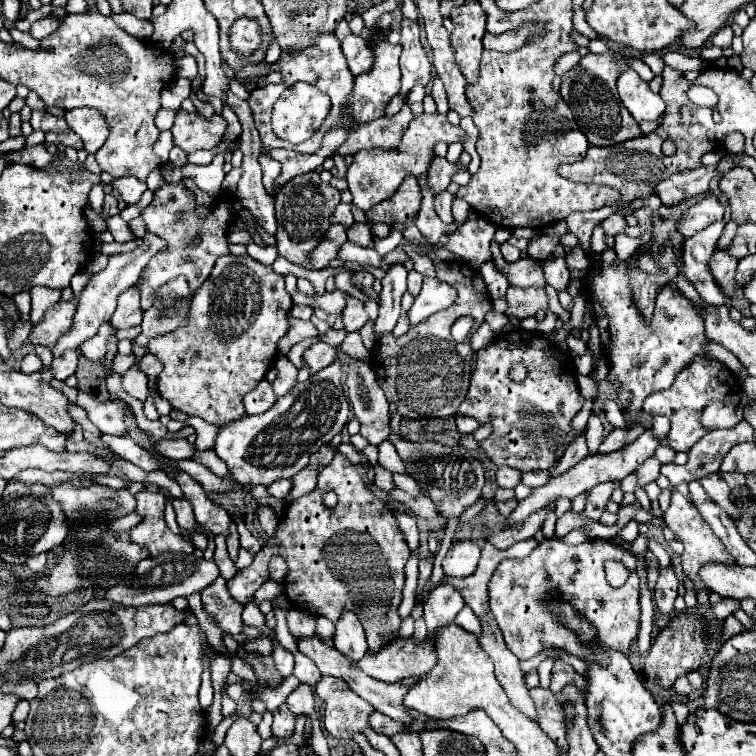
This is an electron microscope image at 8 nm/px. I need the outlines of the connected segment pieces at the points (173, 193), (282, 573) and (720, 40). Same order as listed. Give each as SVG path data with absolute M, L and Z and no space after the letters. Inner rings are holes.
M181 182L179 184L165 184L161 190L155 192L153 202L143 210L141 218L145 220L149 232L153 232L153 234L161 236L163 240L167 240L167 248L151 258L151 262L147 264L147 270L145 270L145 278L139 282L141 308L143 310L153 306L153 298L155 298L157 290L167 280L171 280L171 278L175 278L179 274L187 276L189 288L191 288L191 292L195 292L207 280L207 276L211 274L211 270L215 266L215 260L219 256L229 254L229 244L225 242L225 236L229 232L231 220L235 218L231 204L233 204L233 200L229 200L229 198L227 200L217 200L215 208L209 212L209 216L205 220L199 220L195 216L195 196L189 194ZM177 212L183 214L181 220L175 218ZM199 232L201 232L201 244L197 248L187 248L187 242Z
M274 556L269 564L271 579L282 583L287 574L287 564L281 556Z
M723 26L723 28L711 38L711 44L725 50L725 48L731 46L731 40L733 40L733 30L731 30L731 26Z

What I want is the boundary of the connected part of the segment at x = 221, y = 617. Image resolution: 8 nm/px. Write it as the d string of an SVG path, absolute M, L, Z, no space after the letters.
M217 578L207 590L201 592L203 610L217 620L223 634L239 634L243 626L243 606L229 596L225 578Z

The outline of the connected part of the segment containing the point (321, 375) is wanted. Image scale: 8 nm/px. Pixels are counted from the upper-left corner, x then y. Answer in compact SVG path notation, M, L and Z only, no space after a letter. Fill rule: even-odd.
M331 364L303 382L301 394L285 394L275 406L257 416L245 416L219 426L213 450L227 462L239 484L269 486L279 478L293 478L323 444L331 442L349 420L349 402L341 384L341 364Z

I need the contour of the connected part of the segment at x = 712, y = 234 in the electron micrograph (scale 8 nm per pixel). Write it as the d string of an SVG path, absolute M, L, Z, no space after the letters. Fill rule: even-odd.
M715 222L709 228L697 232L695 236L685 240L683 246L683 274L695 286L699 296L709 304L725 304L727 298L713 282L707 262L715 252L715 242L721 236L725 222Z

